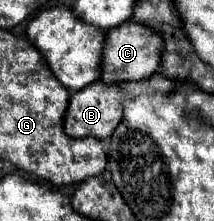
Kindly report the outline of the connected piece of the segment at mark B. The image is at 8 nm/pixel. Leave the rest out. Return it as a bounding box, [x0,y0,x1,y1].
[64,74,174,140]

